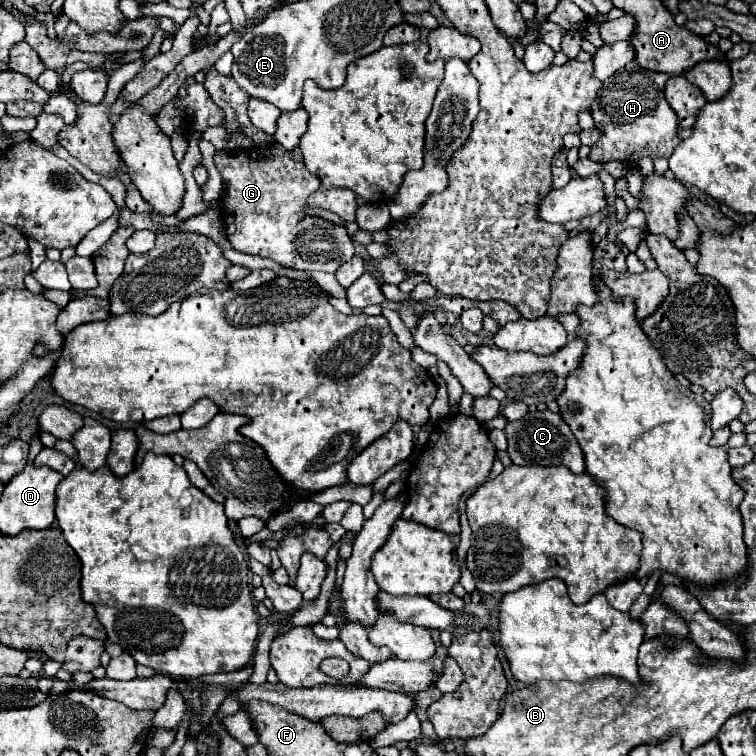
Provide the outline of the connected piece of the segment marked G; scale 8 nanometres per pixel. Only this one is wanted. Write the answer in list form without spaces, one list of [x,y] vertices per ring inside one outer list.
[[[252,146],[250,150],[240,150],[238,154],[224,154],[218,152],[214,156],[216,168],[222,174],[224,180],[224,214],[230,218],[230,242],[238,252],[252,254],[252,256],[262,256],[262,258],[272,258],[280,262],[282,266],[306,270],[306,272],[336,272],[344,262],[352,260],[354,256],[354,244],[350,240],[350,234],[342,226],[334,226],[328,220],[322,218],[312,218],[302,212],[306,206],[306,198],[320,188],[320,178],[310,174],[304,166],[302,152],[294,150],[282,152],[282,146]]]

